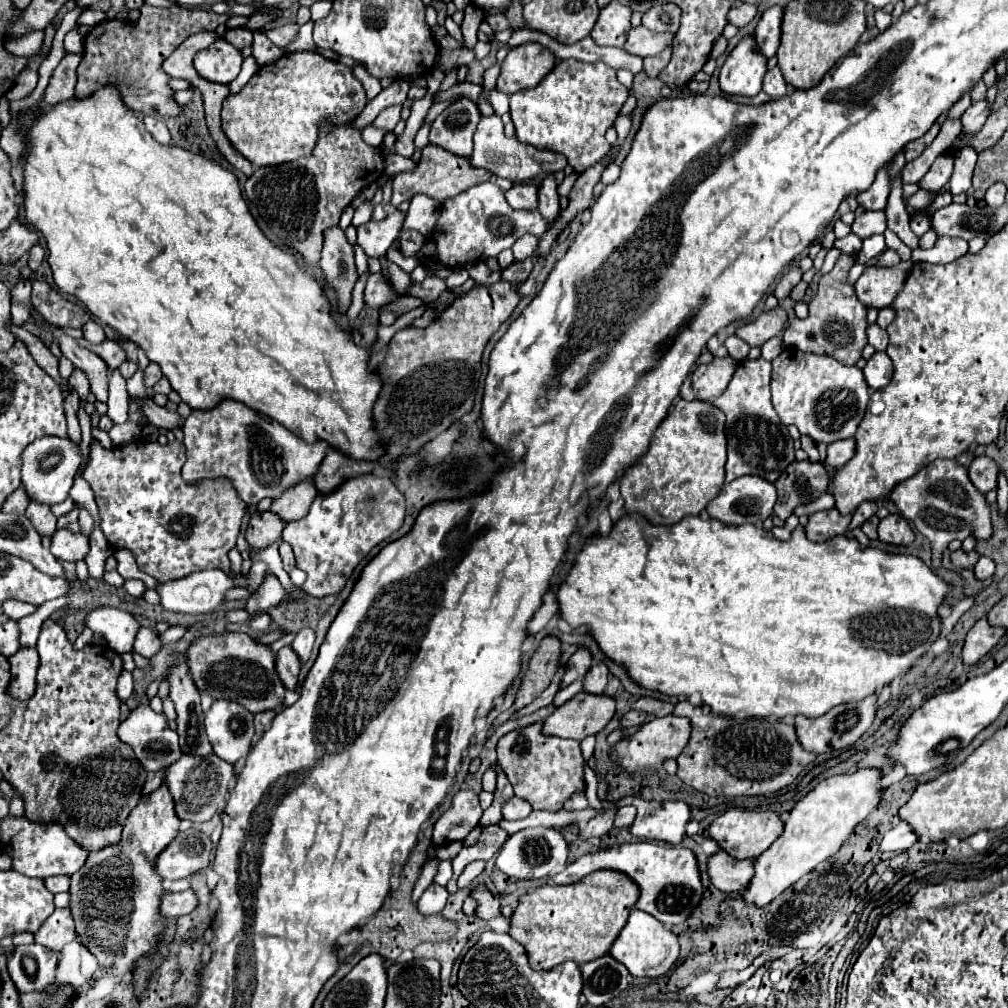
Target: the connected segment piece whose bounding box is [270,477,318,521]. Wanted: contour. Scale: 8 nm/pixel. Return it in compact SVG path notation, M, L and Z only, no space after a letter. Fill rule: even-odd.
M312 477L302 479L302 483L296 483L296 487L290 487L290 491L286 491L278 499L274 499L270 511L280 515L284 521L302 519L308 513L316 495L318 495L318 491L314 487Z

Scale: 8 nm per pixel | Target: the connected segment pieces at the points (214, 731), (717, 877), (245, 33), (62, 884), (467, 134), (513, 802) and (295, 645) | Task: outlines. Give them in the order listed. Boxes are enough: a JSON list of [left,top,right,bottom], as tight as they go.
[[204,701,254,763],[708,851,754,893],[224,29,252,49],[46,877,70,893],[430,97,480,157],[502,797,532,821],[292,627,314,661]]

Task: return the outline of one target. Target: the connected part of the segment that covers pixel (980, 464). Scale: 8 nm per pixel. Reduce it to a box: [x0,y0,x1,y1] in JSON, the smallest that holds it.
[968,455,998,493]

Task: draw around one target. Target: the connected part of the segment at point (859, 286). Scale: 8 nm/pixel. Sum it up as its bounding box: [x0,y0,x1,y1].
[854,261,912,307]

